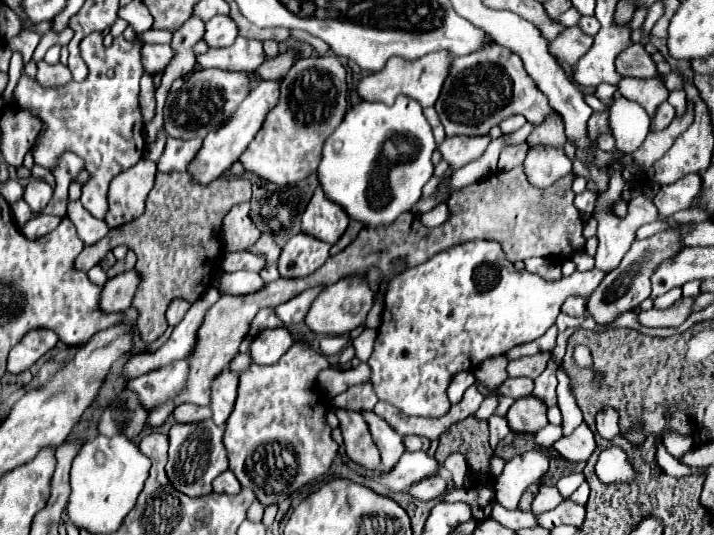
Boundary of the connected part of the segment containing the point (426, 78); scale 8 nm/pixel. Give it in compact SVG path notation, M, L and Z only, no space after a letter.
M433 52L427 54L415 62L407 62L405 58L389 58L389 62L383 66L383 70L365 76L359 84L357 84L357 94L361 100L369 100L369 102L383 102L383 104L393 104L395 98L399 94L417 100L423 108L425 106L433 106L437 96L441 94L441 86L445 82L445 76L449 72L451 66L451 56L445 52Z

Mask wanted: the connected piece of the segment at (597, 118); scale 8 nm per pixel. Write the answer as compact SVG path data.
M605 110L603 114L593 114L593 116L589 118L587 128L589 128L589 136L591 136L593 142L597 140L599 134L611 132L611 130L609 130L609 120L607 120L607 116L609 116L609 110Z

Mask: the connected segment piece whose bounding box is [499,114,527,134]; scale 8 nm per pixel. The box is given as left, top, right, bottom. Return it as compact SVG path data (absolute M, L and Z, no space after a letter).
M515 114L515 116L507 118L505 122L501 122L499 126L501 126L501 130L503 130L505 134L509 134L509 132L515 132L515 130L519 130L519 128L521 128L525 122L527 122L527 120L525 120L525 116L521 116L521 114Z

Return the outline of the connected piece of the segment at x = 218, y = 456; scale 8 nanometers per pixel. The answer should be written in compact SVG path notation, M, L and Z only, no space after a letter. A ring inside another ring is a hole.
M181 404L175 408L173 418L177 420L177 424L173 424L167 434L169 436L169 462L165 466L167 478L173 484L173 488L191 498L197 498L197 496L209 494L211 482L213 482L213 492L217 494L239 494L241 484L237 482L235 474L227 470L223 428L219 428L213 420L209 420L211 410L203 406L195 406L195 404ZM179 422L195 422L195 424L179 424Z

